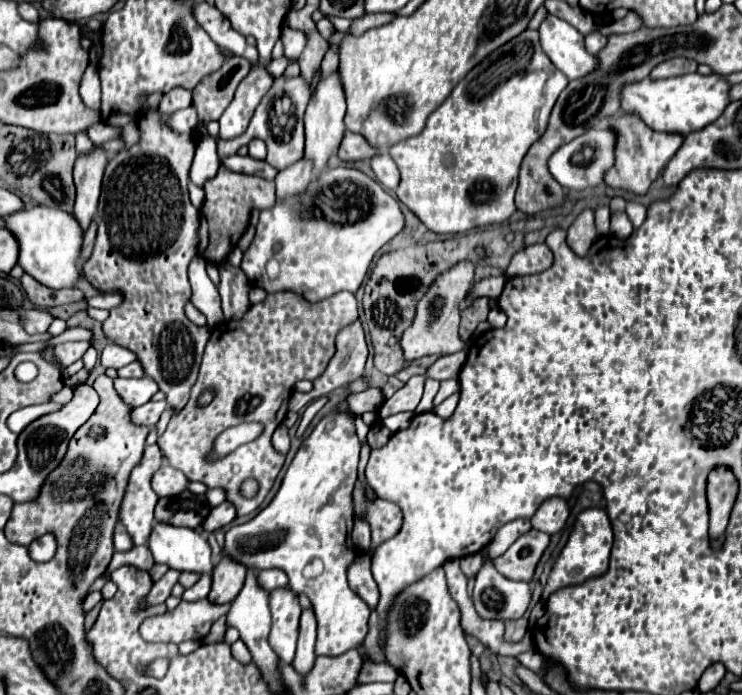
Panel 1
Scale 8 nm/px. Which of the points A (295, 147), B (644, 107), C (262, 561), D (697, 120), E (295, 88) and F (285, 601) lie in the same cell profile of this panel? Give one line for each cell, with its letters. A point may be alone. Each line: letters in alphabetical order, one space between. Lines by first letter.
A E
B D
C
F

